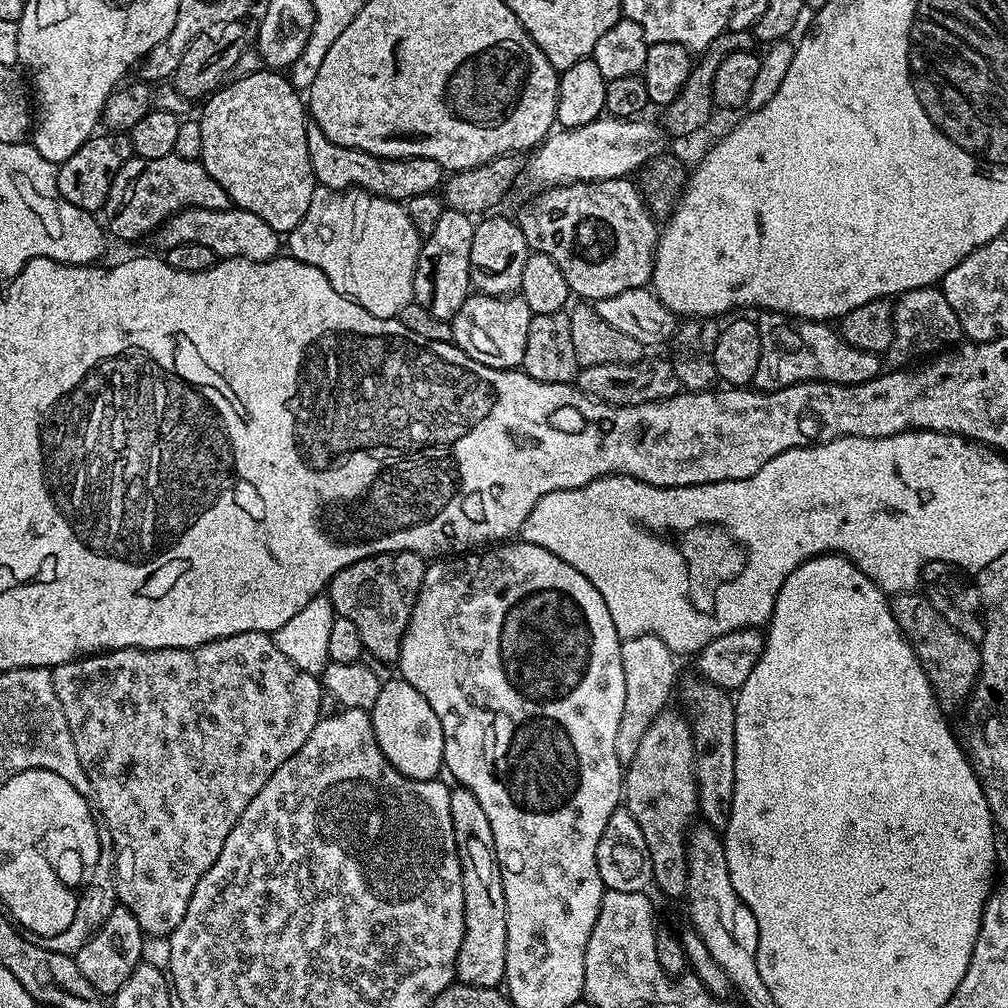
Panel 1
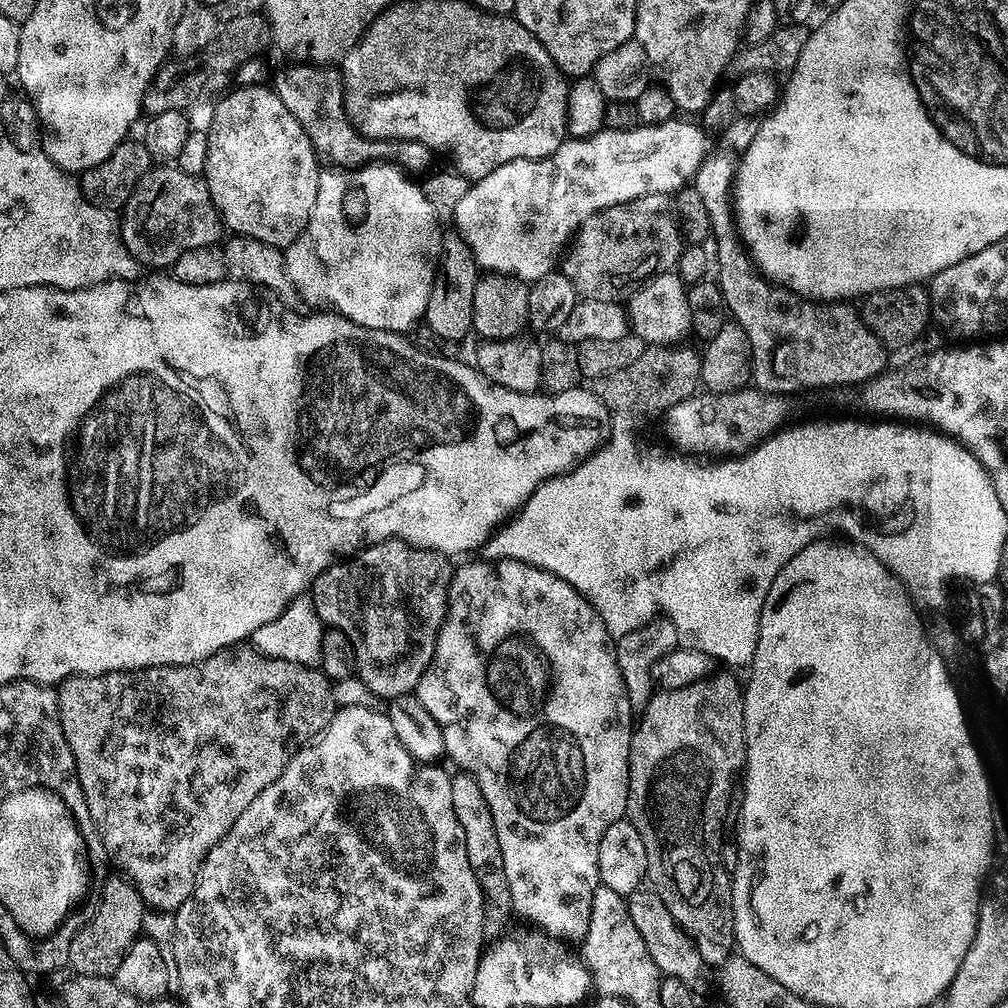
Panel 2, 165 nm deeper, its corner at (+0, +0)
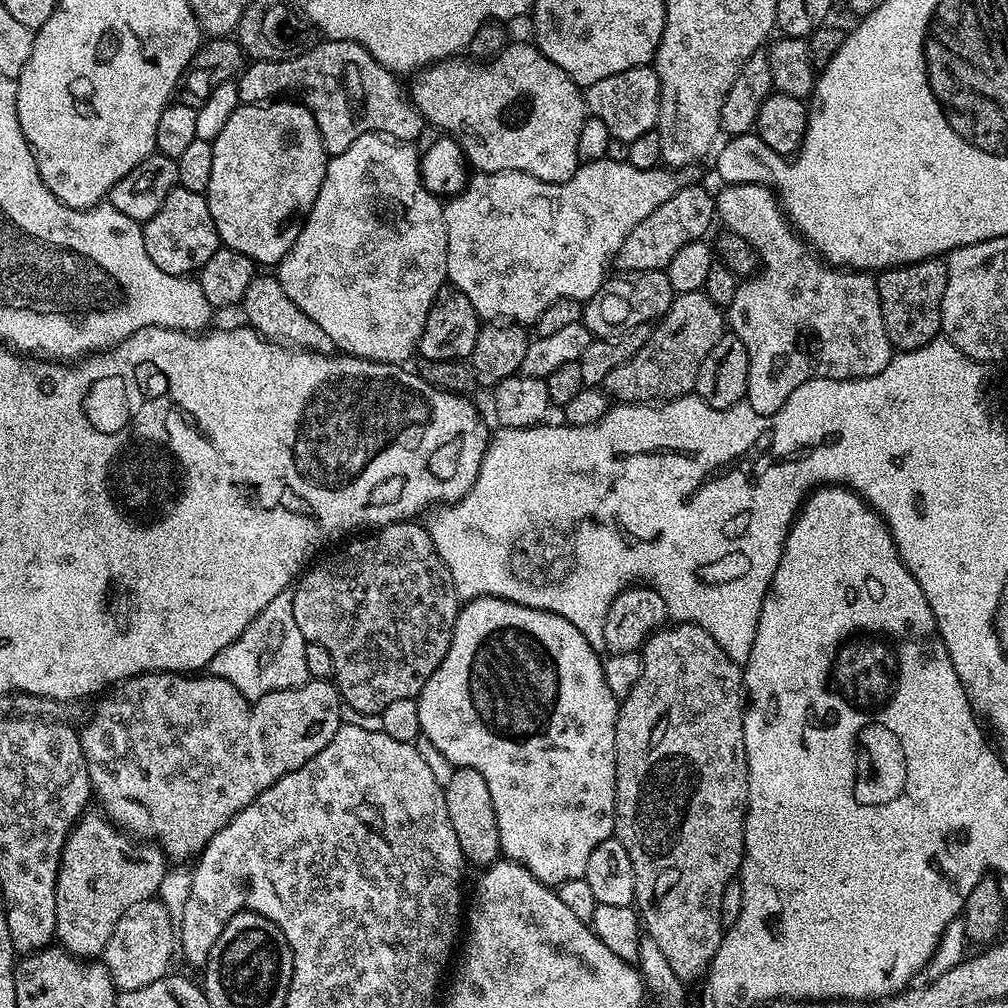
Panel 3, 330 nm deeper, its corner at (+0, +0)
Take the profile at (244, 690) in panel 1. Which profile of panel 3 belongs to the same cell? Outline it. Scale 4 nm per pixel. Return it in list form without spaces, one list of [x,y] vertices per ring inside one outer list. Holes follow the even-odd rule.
[[[144,672],[140,676],[132,676],[128,680],[121,680],[107,694],[101,695],[95,701],[96,709],[92,717],[84,724],[84,729],[79,729],[80,745],[84,751],[84,757],[88,763],[88,776],[92,780],[92,791],[95,799],[100,799],[99,807],[103,815],[107,816],[121,832],[127,832],[129,836],[157,844],[164,851],[165,857],[172,862],[188,862],[199,857],[204,847],[239,814],[243,808],[250,806],[254,798],[258,798],[267,788],[274,786],[286,774],[306,766],[318,750],[334,738],[334,734],[340,729],[341,721],[339,710],[341,706],[340,692],[336,689],[331,679],[309,679],[307,684],[297,688],[283,688],[277,692],[266,694],[257,700],[249,700],[243,696],[233,684],[226,682],[221,676],[211,674],[177,674],[175,672]]]

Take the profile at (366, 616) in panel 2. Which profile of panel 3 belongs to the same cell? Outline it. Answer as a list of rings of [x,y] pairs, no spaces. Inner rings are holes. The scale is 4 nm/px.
[[[420,522],[385,524],[382,528],[369,531],[367,534],[356,538],[361,538],[361,540],[353,539],[348,542],[353,542],[353,544],[345,543],[343,545],[345,548],[341,552],[336,552],[333,556],[325,555],[320,558],[325,558],[325,560],[317,559],[295,581],[290,592],[292,605],[294,606],[294,622],[298,622],[298,630],[302,630],[305,641],[318,646],[326,646],[326,650],[330,653],[330,662],[332,663],[331,679],[340,692],[341,701],[360,711],[366,717],[375,717],[382,710],[386,710],[386,706],[390,706],[390,702],[398,702],[398,698],[419,697],[422,686],[428,681],[430,674],[434,674],[434,670],[438,670],[442,658],[446,658],[446,650],[450,646],[454,622],[462,607],[462,601],[456,595],[456,587],[450,578],[450,570],[445,566],[444,559],[438,554],[427,527],[423,523],[416,523]]]

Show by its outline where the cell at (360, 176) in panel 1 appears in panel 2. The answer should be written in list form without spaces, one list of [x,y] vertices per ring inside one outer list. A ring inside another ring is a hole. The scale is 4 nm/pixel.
[[[292,62],[289,65],[289,68],[282,69],[277,76],[275,73],[274,82],[276,78],[276,84],[274,83],[274,90],[278,94],[278,98],[282,98],[286,110],[290,110],[290,114],[294,114],[294,118],[298,118],[302,130],[306,130],[306,134],[316,151],[316,159],[320,161],[321,165],[341,170],[351,170],[360,168],[364,164],[383,162],[396,164],[409,174],[417,174],[416,172],[424,174],[432,168],[430,166],[432,156],[434,157],[433,149],[427,148],[422,142],[414,142],[413,140],[371,140],[361,134],[357,128],[352,127],[347,114],[344,112],[344,87],[340,79],[340,73],[335,67],[317,66],[303,62]]]

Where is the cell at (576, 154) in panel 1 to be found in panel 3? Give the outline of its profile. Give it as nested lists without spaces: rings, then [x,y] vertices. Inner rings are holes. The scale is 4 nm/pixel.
[[[605,158],[595,160],[589,164],[581,164],[576,169],[576,173],[561,184],[542,182],[525,172],[476,172],[460,194],[451,197],[444,204],[447,283],[451,287],[458,289],[462,294],[466,294],[466,298],[470,298],[470,306],[474,306],[474,310],[481,321],[511,322],[521,326],[532,326],[535,325],[536,319],[542,314],[542,310],[546,310],[546,306],[550,306],[559,300],[586,301],[604,285],[605,279],[610,272],[608,264],[610,268],[616,251],[622,246],[626,234],[634,226],[638,226],[638,222],[642,222],[650,214],[654,214],[654,210],[658,210],[658,206],[662,206],[662,202],[670,199],[676,193],[678,187],[677,173],[667,167],[635,168],[633,164],[629,164],[623,159],[620,159],[621,161],[612,159]]]

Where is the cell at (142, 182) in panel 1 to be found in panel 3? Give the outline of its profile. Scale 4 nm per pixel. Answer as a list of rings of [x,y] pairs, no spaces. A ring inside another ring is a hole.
[[[179,186],[170,190],[166,202],[162,202],[162,210],[158,210],[143,229],[146,254],[150,254],[154,266],[158,266],[158,270],[166,270],[166,274],[186,276],[199,273],[201,266],[222,247],[214,218],[210,218],[207,195]]]

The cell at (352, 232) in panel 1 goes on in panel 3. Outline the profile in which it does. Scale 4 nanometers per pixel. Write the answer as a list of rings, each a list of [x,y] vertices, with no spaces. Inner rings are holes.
[[[368,132],[365,136],[359,136],[354,142],[350,142],[350,146],[342,150],[342,154],[331,157],[326,166],[326,178],[322,178],[322,186],[314,198],[314,206],[308,212],[294,246],[290,246],[290,250],[281,258],[274,272],[282,290],[286,290],[286,298],[290,298],[290,302],[294,302],[294,306],[298,306],[298,310],[302,310],[306,318],[312,318],[318,326],[322,326],[322,330],[326,330],[326,334],[341,353],[387,364],[404,364],[412,355],[414,357],[417,355],[422,338],[422,326],[426,326],[426,314],[430,314],[434,298],[440,289],[445,287],[448,279],[444,204],[423,185],[420,177],[421,153],[417,150],[415,152],[412,148],[415,147],[411,143]]]

